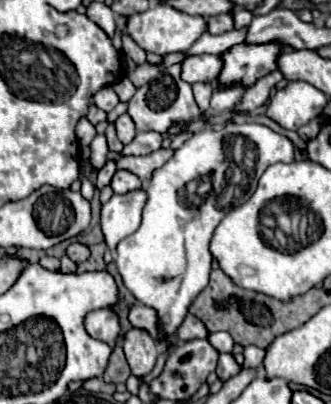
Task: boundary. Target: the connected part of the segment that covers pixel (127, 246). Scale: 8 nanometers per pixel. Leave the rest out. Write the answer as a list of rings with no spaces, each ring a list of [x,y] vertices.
[[[228,123],[224,129],[202,129],[188,137],[182,147],[174,151],[174,155],[152,173],[146,187],[146,205],[142,209],[142,225],[136,233],[122,239],[116,247],[116,267],[122,277],[124,287],[146,307],[152,307],[158,313],[158,327],[162,329],[162,339],[172,351],[170,339],[176,335],[192,301],[200,295],[200,291],[208,285],[210,277],[210,233],[214,225],[234,207],[244,203],[250,193],[256,189],[258,177],[266,171],[266,167],[282,161],[290,163],[294,159],[294,145],[284,135],[274,133],[270,127],[258,123]]]

